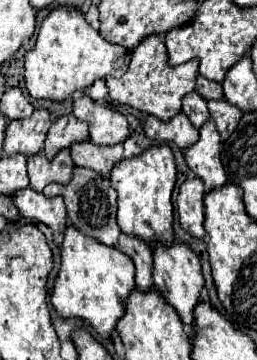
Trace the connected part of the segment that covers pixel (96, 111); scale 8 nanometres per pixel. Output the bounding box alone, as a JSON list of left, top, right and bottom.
[73,95,129,145]

